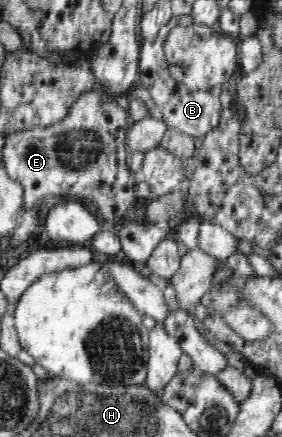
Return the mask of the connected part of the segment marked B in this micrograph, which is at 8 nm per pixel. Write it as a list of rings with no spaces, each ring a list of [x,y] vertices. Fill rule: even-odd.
[[[171,18],[167,24],[159,28],[155,38],[143,40],[141,54],[137,60],[139,65],[138,83],[142,88],[149,91],[155,102],[159,116],[165,121],[165,124],[173,129],[191,135],[194,139],[199,140],[205,134],[210,133],[219,123],[222,114],[221,102],[219,97],[211,95],[209,91],[191,86],[188,81],[177,81],[171,77],[170,64],[165,59],[163,53],[163,42],[167,32],[175,26],[179,20]]]

